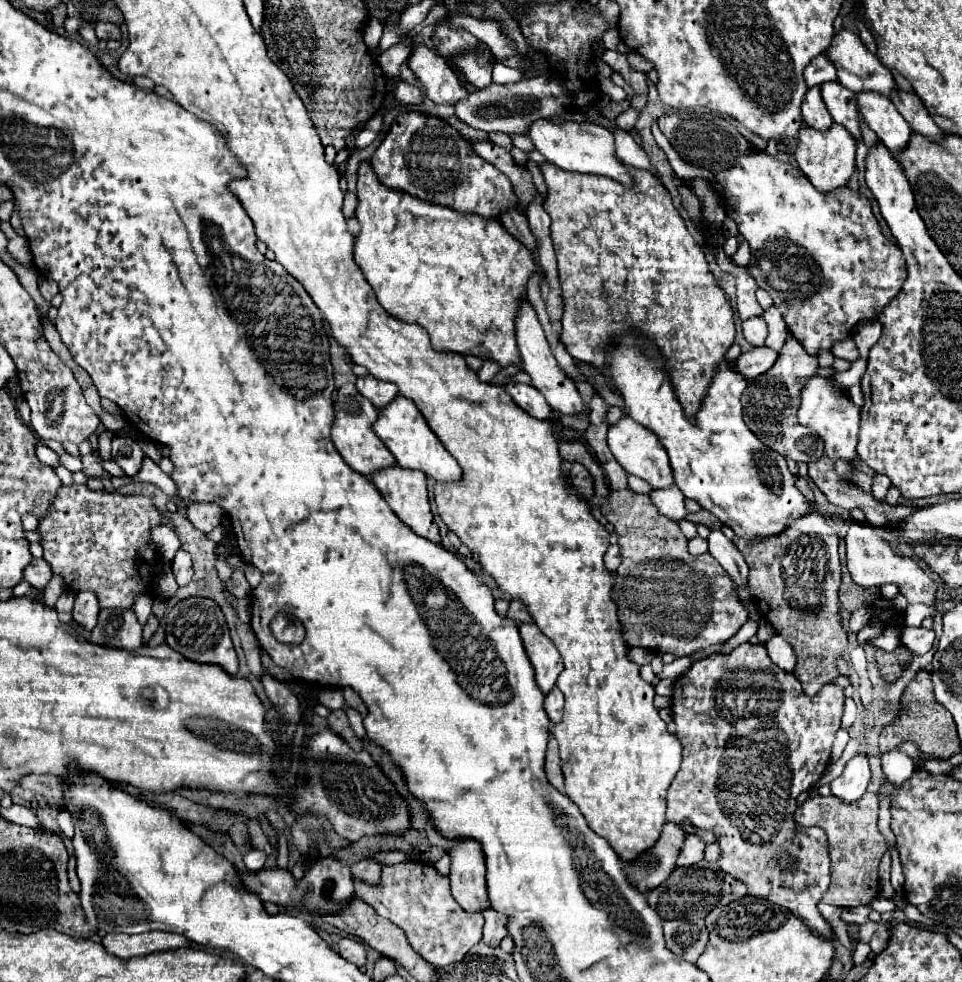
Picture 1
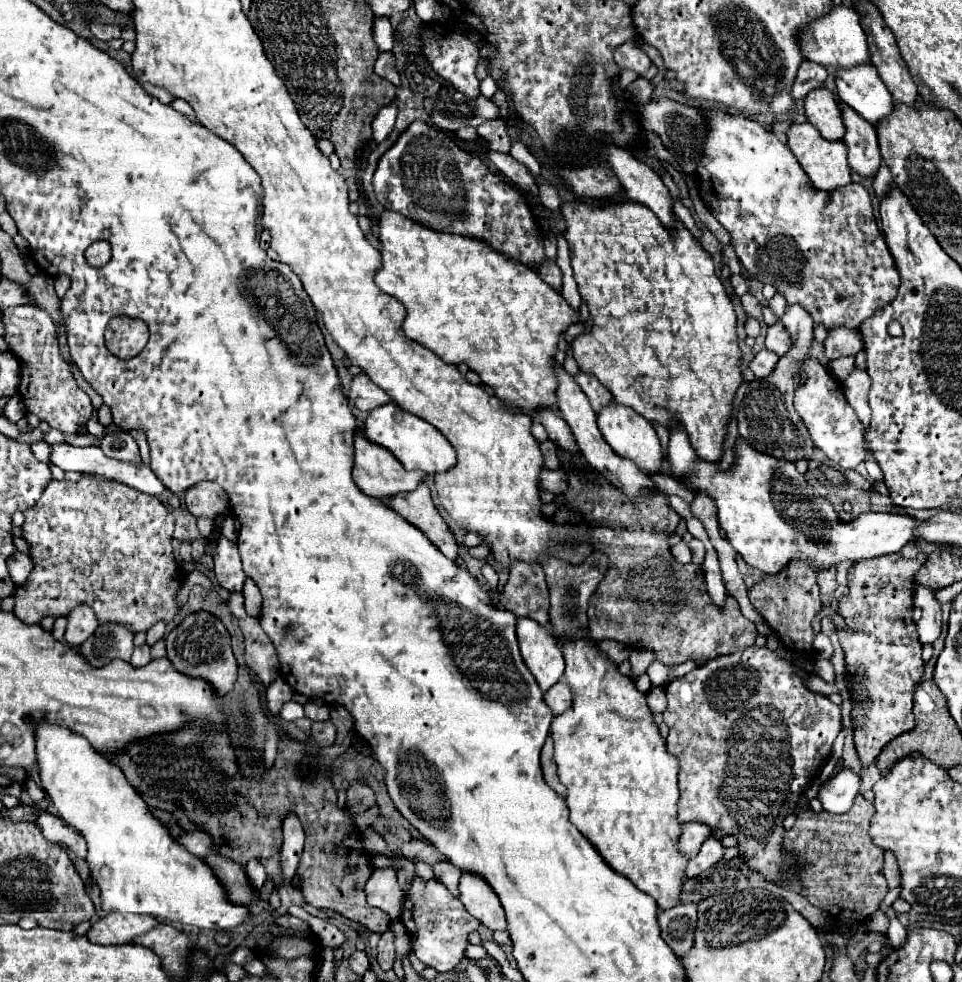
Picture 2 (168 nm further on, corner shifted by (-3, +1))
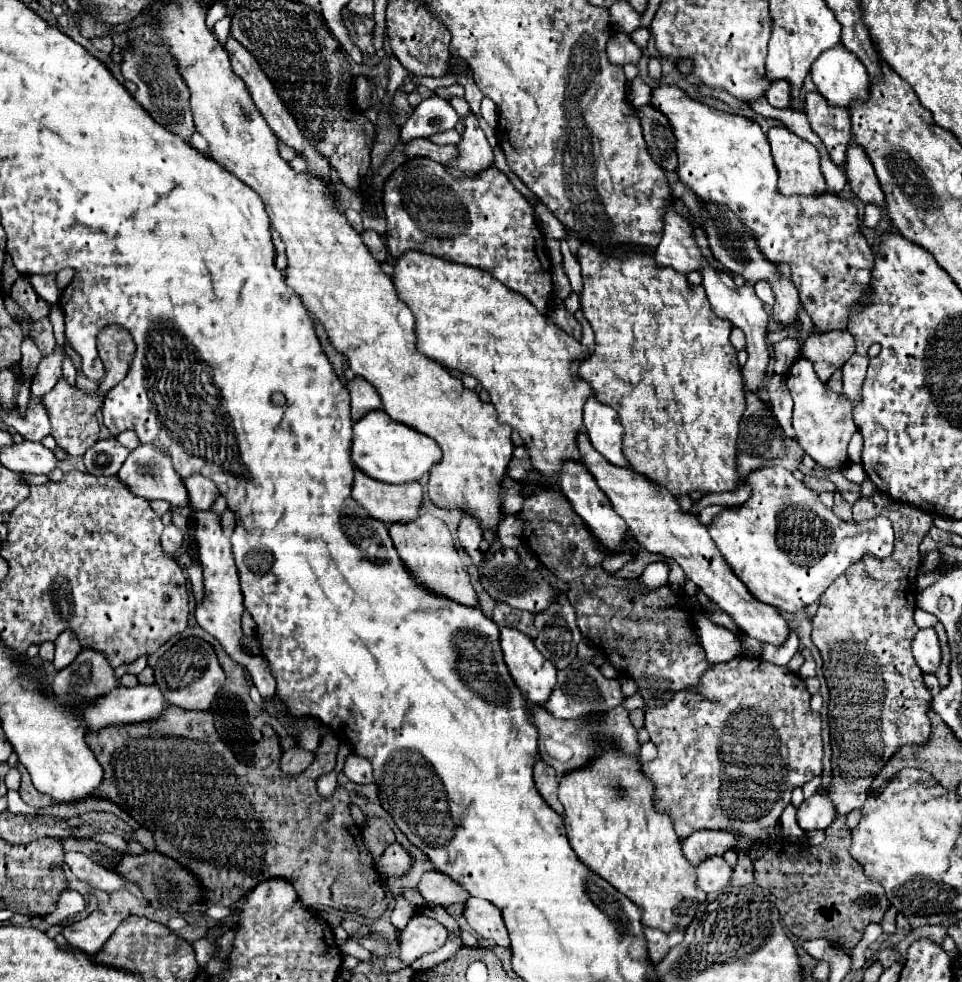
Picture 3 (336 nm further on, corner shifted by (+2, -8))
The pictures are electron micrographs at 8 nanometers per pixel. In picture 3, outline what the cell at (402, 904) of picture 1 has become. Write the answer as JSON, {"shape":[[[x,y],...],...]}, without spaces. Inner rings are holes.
{"shape":[[[418,911],[402,931],[400,957],[406,963],[412,963],[414,959],[426,953],[438,951],[446,943],[446,939],[448,939],[448,929],[436,919]]]}

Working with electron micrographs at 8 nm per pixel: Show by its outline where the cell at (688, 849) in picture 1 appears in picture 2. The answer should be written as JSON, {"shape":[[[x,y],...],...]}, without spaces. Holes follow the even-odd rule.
{"shape":[[[709,838],[709,840],[701,846],[699,854],[697,854],[693,860],[689,860],[687,878],[697,878],[701,872],[705,872],[707,868],[715,866],[715,864],[723,858],[723,854],[725,854],[725,848],[721,846],[721,842],[719,842],[717,838]]]}

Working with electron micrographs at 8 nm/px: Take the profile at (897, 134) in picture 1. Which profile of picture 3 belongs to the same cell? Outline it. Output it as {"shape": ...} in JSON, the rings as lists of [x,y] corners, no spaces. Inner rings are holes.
{"shape":[[[842,45],[832,47],[832,51],[824,51],[824,55],[820,55],[820,59],[816,59],[816,65],[812,65],[810,75],[812,75],[814,85],[822,93],[822,97],[828,101],[828,105],[850,109],[850,105],[854,101],[858,101],[862,105],[870,97],[870,75],[868,75],[868,71],[860,63],[860,59],[856,55],[852,55],[852,51],[848,51]]]}

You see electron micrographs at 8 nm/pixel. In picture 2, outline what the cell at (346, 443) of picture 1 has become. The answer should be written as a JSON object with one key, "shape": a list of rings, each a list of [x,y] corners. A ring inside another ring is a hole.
{"shape":[[[355,436],[355,466],[353,466],[353,480],[359,486],[359,490],[371,498],[377,498],[381,502],[387,502],[393,494],[411,492],[419,486],[419,482],[425,480],[425,474],[421,472],[407,472],[395,458],[389,454],[389,450],[369,444],[365,438]]]}

